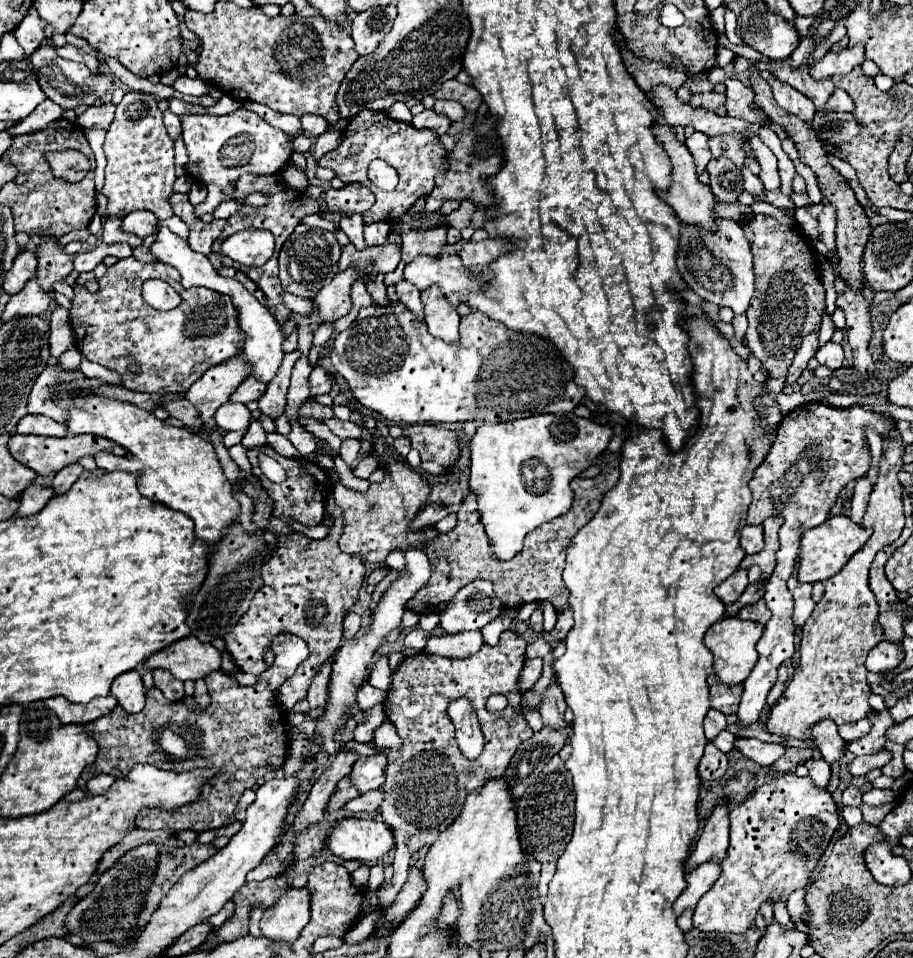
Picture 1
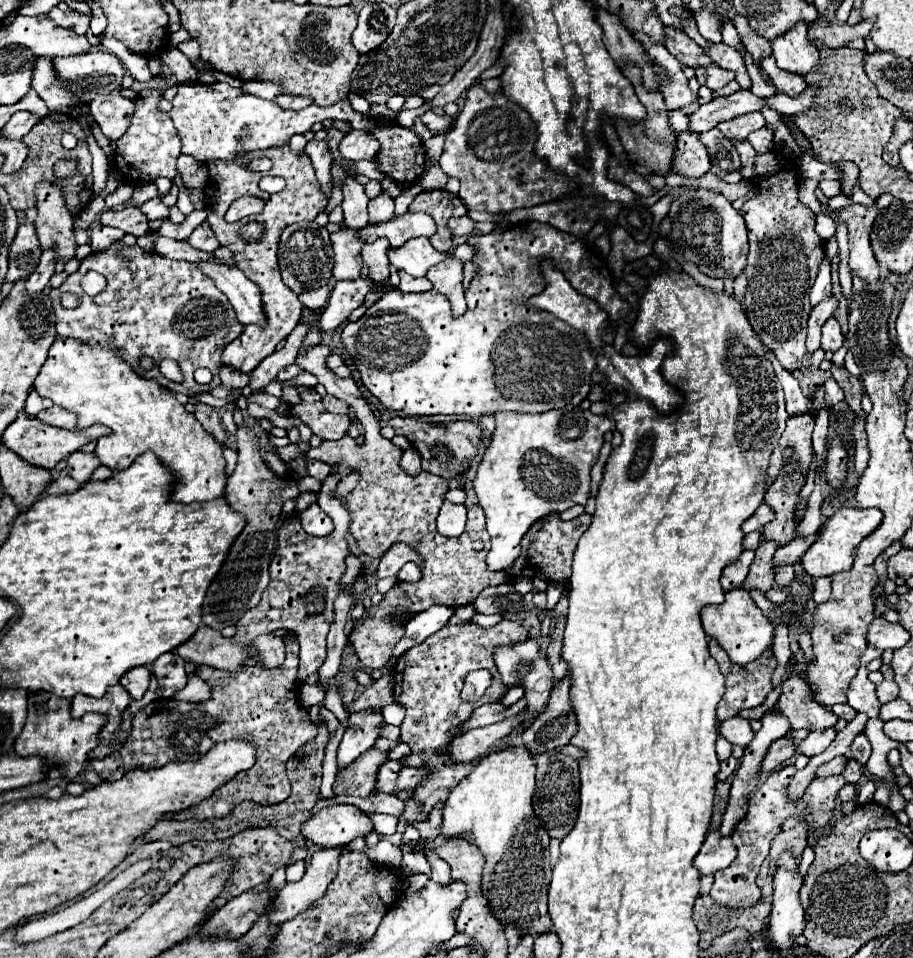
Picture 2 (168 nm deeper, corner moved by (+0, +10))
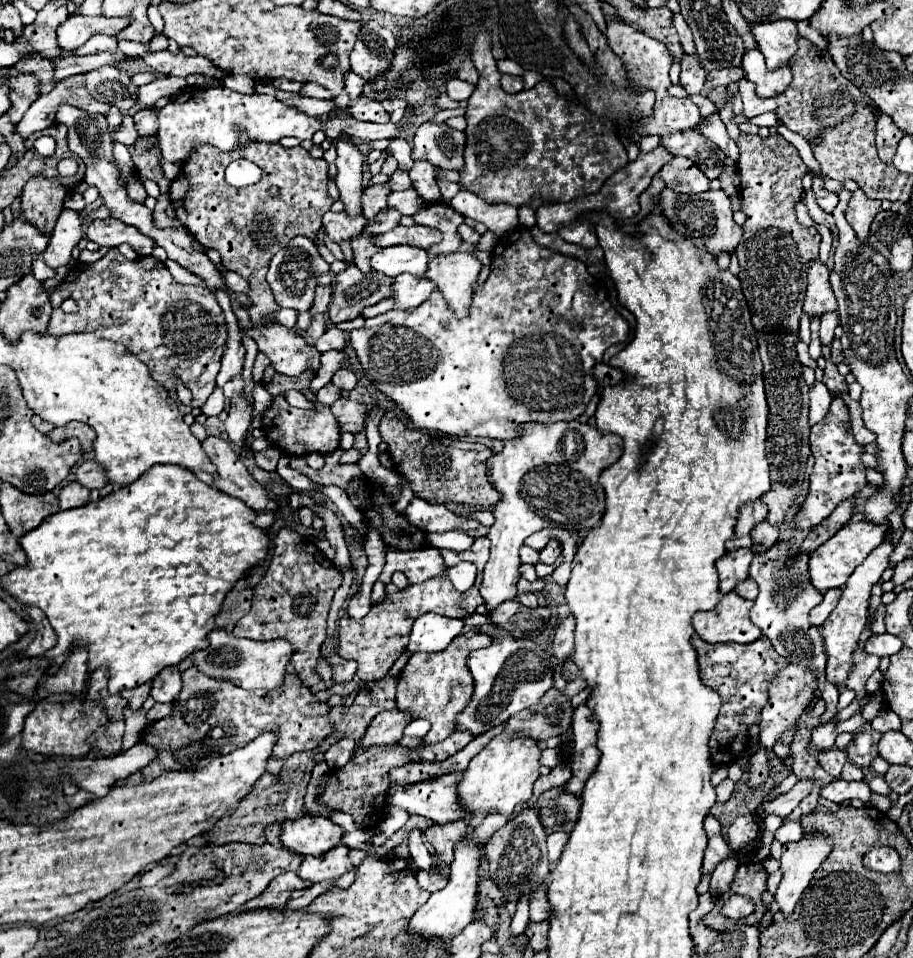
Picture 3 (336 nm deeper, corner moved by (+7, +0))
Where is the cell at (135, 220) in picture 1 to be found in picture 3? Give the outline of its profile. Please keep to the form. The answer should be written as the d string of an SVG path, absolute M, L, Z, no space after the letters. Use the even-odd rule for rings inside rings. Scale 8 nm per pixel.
M115 218L93 220L87 228L87 240L97 242L99 246L109 246L109 248L127 242L135 248L139 256L149 256L155 248L155 242L151 238L145 238L139 230L133 230L133 226L125 226L123 222L117 222Z

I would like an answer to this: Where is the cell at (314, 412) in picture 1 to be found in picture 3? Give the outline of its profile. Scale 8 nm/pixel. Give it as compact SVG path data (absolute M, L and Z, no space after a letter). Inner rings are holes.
M343 396L339 398L333 406L331 406L331 412L335 414L337 422L339 422L339 428L343 432L351 432L351 434L359 434L365 426L365 414L367 414L367 406L357 402L357 400L351 400L349 396Z

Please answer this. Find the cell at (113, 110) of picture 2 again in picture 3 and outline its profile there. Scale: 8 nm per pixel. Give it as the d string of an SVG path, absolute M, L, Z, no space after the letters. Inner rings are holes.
M123 116L123 124L121 124L121 130L117 132L111 132L111 138L129 146L129 144L135 144L135 140L139 138L137 130L135 130L135 124L133 124L133 118L131 116Z

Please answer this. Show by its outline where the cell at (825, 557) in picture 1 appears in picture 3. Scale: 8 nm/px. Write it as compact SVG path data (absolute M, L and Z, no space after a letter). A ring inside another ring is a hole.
M851 522L851 524L845 524L839 530L839 534L835 534L825 544L821 544L817 550L813 550L811 560L809 560L811 584L817 590L821 590L821 592L845 586L845 582L853 574L853 570L885 540L887 532L889 532L889 526L873 524L873 522L859 522L859 524Z

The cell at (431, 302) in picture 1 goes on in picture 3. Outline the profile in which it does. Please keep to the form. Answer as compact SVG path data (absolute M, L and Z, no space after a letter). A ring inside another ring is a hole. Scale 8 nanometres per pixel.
M451 252L433 258L425 276L437 284L451 310L461 318L469 310L473 284L477 282L481 266L481 260L473 252Z

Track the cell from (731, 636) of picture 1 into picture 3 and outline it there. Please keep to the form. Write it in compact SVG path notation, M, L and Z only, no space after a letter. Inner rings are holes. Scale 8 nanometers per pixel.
M729 592L711 612L697 612L693 616L695 632L703 640L731 640L737 644L755 642L761 636L761 630L749 620L751 606L751 600Z

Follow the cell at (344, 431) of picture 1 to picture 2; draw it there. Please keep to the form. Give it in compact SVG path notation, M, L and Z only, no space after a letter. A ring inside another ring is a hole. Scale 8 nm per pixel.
M298 388L300 392L300 404L290 406L292 416L300 416L310 430L320 436L322 440L338 440L342 438L352 420L348 414L330 414L320 404L320 394L314 388Z

